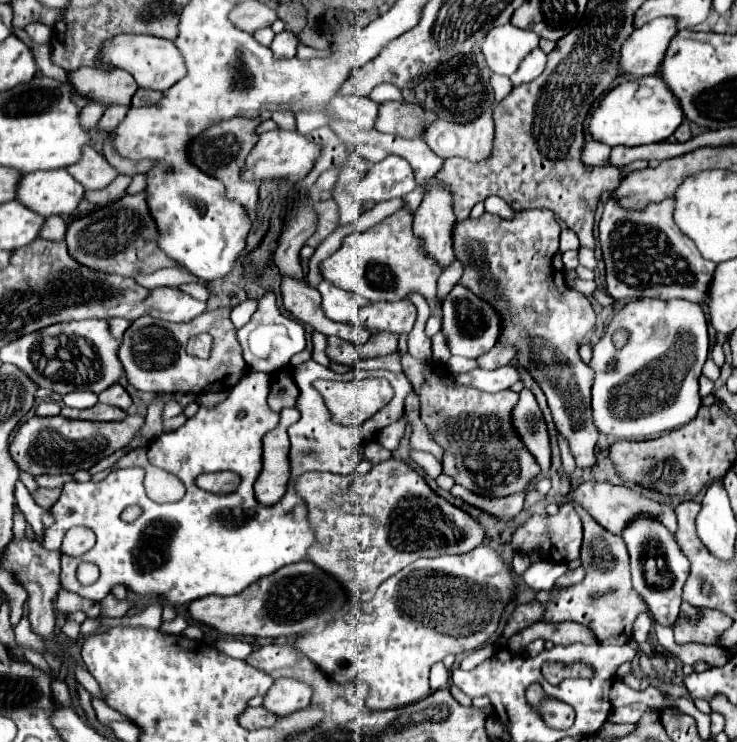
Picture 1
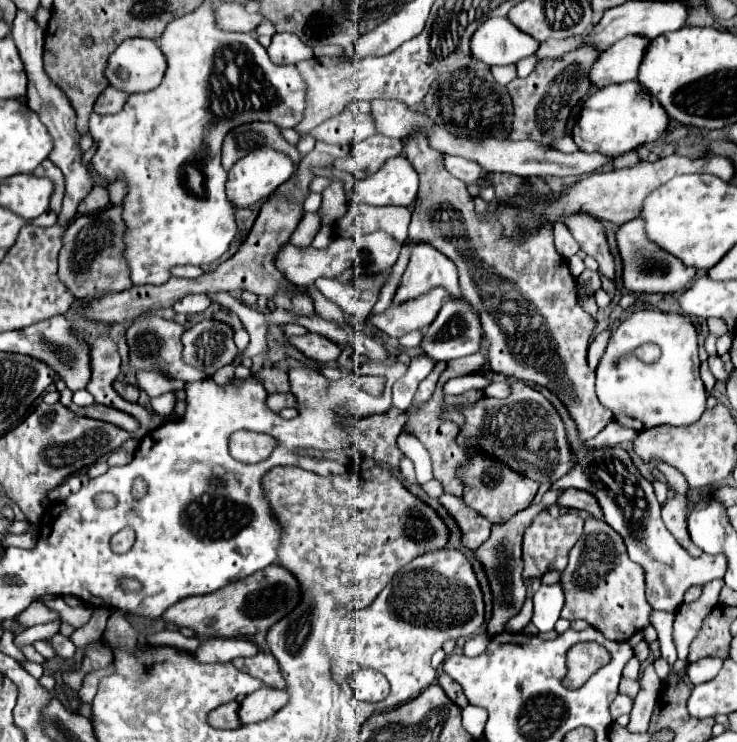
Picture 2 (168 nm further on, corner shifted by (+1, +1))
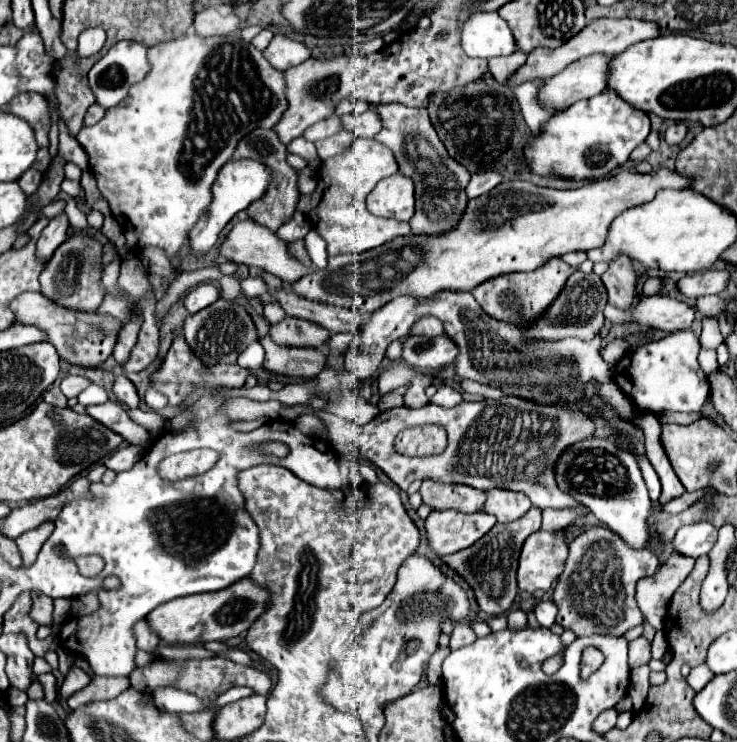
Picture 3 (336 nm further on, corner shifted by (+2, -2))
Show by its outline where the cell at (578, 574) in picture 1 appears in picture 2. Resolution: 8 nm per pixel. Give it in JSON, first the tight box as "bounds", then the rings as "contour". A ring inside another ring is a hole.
{"bounds":[532,585,564,631],"contour":[[[542,585],[534,597],[534,615],[532,615],[532,623],[538,627],[538,631],[552,631],[554,623],[560,617],[562,605],[564,605],[564,595],[560,585]]]}

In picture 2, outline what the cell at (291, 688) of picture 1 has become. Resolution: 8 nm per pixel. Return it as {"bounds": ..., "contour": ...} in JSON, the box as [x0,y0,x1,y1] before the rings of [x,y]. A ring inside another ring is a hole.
{"bounds":[238,687,286,725],"contour":[[[260,687],[258,691],[254,691],[242,699],[238,717],[240,717],[242,725],[258,723],[262,719],[272,717],[278,709],[282,709],[282,705],[286,705],[286,691]]]}

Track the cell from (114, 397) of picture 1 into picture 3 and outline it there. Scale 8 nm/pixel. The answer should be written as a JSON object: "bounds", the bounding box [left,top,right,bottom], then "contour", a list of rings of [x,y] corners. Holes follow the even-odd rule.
{"bounds":[113,374,139,408],"contour":[[[123,374],[117,376],[115,380],[115,386],[113,386],[113,392],[117,396],[117,400],[129,408],[137,408],[139,406],[139,396],[137,396],[137,390],[133,386],[131,380],[127,380]]]}

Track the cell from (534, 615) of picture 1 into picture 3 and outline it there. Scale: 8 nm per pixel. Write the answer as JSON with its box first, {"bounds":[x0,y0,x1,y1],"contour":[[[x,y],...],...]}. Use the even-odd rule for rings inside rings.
{"bounds":[443,508,541,616],"contour":[[[531,508],[527,514],[523,514],[519,520],[511,524],[495,524],[481,540],[477,540],[477,544],[465,548],[463,552],[455,552],[443,558],[445,564],[449,564],[469,582],[469,586],[475,590],[481,612],[485,612],[487,616],[499,616],[511,610],[515,596],[519,592],[517,560],[519,560],[521,544],[527,540],[529,534],[537,532],[539,528],[541,528],[541,510]]]}

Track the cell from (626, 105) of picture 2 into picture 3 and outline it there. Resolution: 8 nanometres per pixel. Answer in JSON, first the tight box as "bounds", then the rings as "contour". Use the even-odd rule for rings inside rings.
{"bounds":[527,92,651,180],"contour":[[[603,92],[589,100],[581,100],[563,112],[551,116],[541,136],[527,144],[527,158],[535,174],[561,176],[573,180],[605,178],[611,170],[629,160],[635,146],[645,142],[651,132],[647,112],[621,102],[617,92]]]}

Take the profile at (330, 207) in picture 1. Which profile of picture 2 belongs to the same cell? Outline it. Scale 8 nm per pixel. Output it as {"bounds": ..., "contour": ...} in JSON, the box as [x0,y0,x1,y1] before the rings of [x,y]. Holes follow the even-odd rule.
{"bounds":[290,213,320,247],"contour":[[[304,213],[302,221],[298,223],[296,231],[290,237],[290,243],[296,247],[308,247],[312,243],[314,235],[318,233],[318,229],[320,229],[318,213]]]}

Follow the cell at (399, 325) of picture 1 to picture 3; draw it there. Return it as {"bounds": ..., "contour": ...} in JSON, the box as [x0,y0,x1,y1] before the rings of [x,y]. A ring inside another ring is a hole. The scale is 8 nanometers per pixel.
{"bounds":[411,316,441,336],"contour":[[[425,316],[425,320],[417,320],[417,324],[413,326],[411,334],[419,334],[419,336],[437,336],[441,334],[441,322],[433,320],[433,316]]]}

